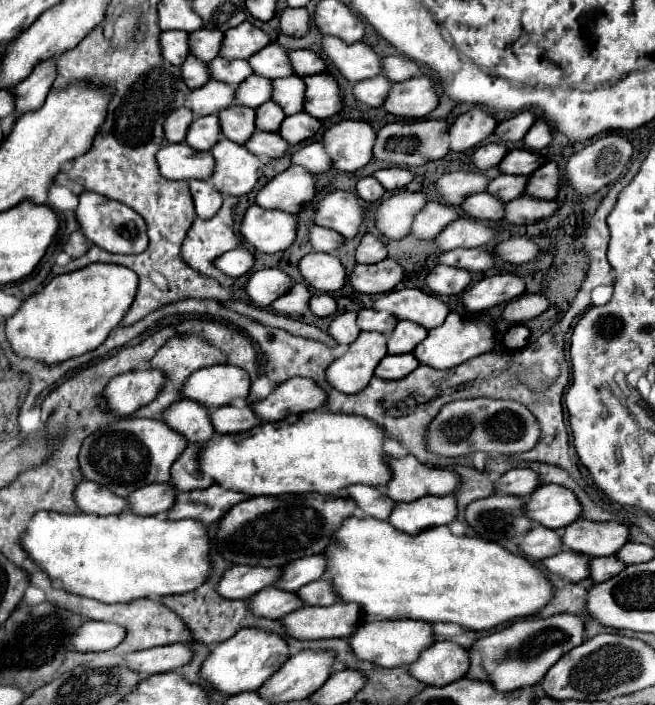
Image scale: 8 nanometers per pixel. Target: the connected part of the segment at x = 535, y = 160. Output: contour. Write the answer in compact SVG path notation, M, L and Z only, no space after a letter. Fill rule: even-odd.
M514 149L510 151L502 163L498 165L502 173L508 173L508 175L532 175L538 167L544 165L544 157L536 151L530 151L530 149Z

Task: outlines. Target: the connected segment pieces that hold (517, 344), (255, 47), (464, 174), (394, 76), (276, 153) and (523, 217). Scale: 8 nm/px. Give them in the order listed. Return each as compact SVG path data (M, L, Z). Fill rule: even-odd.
M512 325L512 327L506 331L502 343L504 343L508 349L522 349L522 347L528 345L528 335L530 335L530 331L528 331L526 325Z
M246 21L224 33L220 55L226 59L250 59L250 55L258 53L262 47L270 43L272 43L270 35L266 35L262 29Z
M454 171L446 173L436 181L436 189L442 199L450 205L462 205L462 199L488 189L490 179L482 171Z
M390 55L384 59L384 75L390 81L398 83L398 81L406 81L420 75L420 67L412 59L406 59L402 55Z
M256 131L248 143L246 149L252 151L258 157L268 157L268 159L278 159L282 157L290 145L286 143L286 139L282 139L280 133L266 133L266 131Z
M522 195L520 199L514 199L506 203L506 221L508 223L538 223L540 219L548 219L558 211L558 201L546 201L546 199L534 199L528 195Z

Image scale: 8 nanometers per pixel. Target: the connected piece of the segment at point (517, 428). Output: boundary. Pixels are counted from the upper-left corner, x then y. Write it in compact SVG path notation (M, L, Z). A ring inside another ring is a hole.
M488 397L460 399L446 403L434 417L428 429L428 451L444 457L470 455L474 451L484 453L520 453L530 451L540 439L540 427L530 409L518 401L498 401Z

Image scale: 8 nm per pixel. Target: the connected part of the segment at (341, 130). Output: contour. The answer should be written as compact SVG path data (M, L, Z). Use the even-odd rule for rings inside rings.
M342 121L330 127L322 141L340 171L358 171L372 159L376 131L366 121Z

